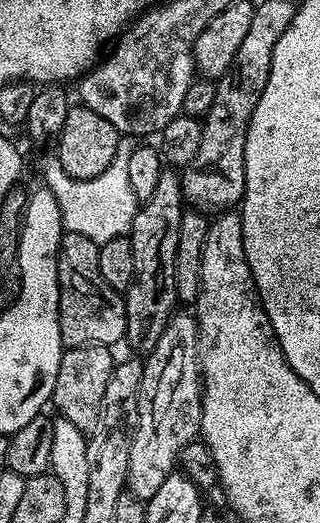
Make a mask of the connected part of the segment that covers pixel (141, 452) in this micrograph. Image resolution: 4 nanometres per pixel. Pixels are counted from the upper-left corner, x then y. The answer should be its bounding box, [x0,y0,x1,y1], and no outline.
[126,312,202,504]

